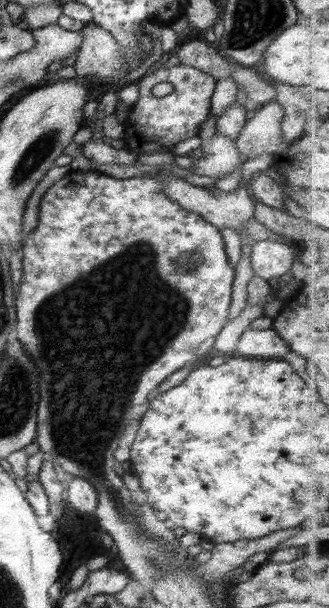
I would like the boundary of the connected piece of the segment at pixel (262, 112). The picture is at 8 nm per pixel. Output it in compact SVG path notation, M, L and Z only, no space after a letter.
M274 100L255 111L234 140L241 156L252 159L260 154L282 154L290 145L282 140L282 117L283 110Z

